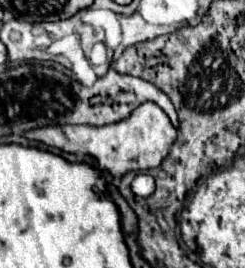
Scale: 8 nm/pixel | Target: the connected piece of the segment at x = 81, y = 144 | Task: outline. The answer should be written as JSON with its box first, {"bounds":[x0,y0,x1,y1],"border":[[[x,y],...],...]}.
{"bounds":[24,103,176,177],"border":[[[142,103],[138,105],[128,119],[118,123],[92,127],[92,125],[50,125],[28,131],[24,137],[32,141],[42,141],[50,147],[58,147],[60,151],[68,153],[84,153],[92,155],[98,165],[110,171],[114,177],[122,177],[128,171],[144,171],[154,169],[162,163],[168,155],[172,143],[176,141],[176,129],[170,123],[168,115],[156,103]]]}

